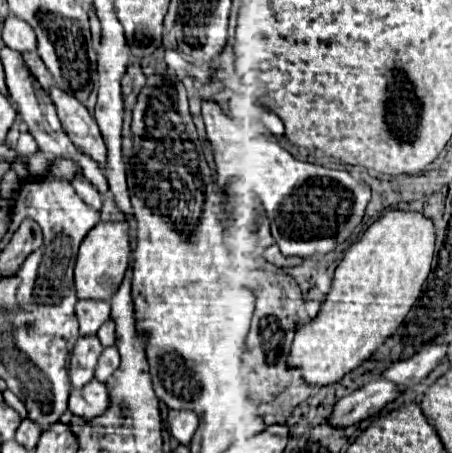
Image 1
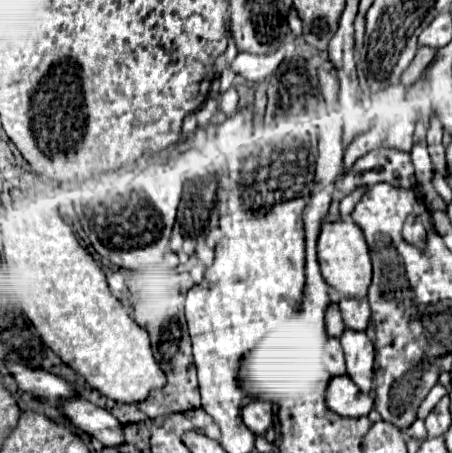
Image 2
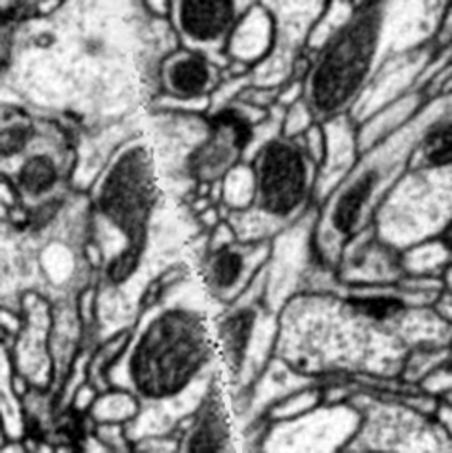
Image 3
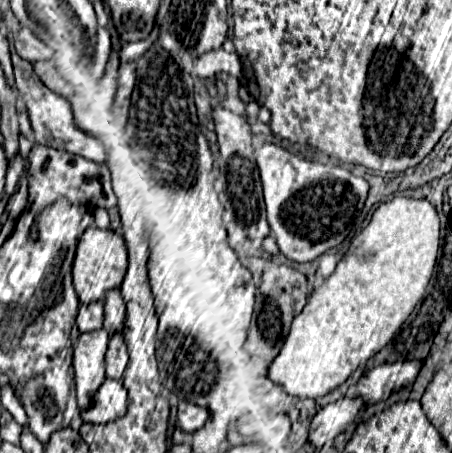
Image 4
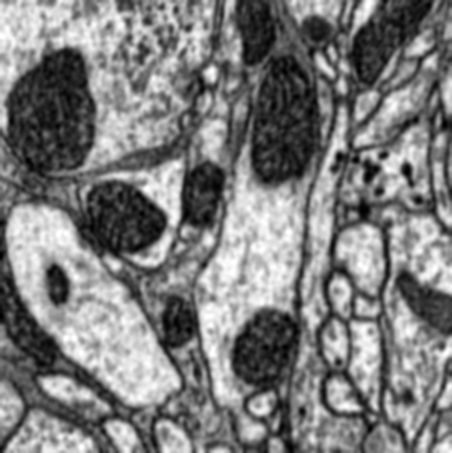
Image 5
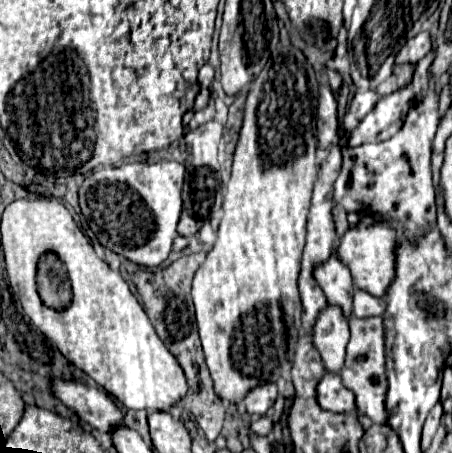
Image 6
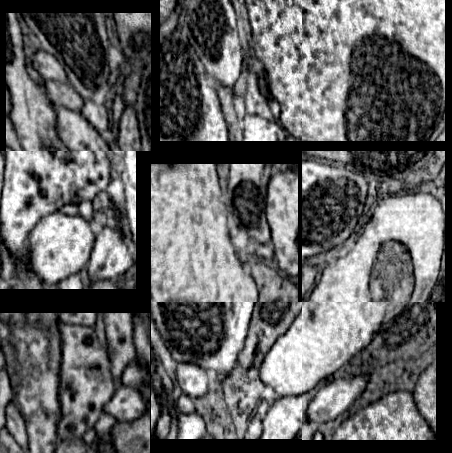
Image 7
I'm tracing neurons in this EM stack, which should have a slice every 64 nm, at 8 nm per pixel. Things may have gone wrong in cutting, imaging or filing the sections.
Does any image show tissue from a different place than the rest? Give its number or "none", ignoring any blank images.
3

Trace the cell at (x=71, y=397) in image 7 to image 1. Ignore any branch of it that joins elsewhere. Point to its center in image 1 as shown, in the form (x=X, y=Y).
(x=87, y=352)

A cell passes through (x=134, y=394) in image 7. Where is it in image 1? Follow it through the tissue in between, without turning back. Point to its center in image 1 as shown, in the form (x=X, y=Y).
(x=92, y=400)

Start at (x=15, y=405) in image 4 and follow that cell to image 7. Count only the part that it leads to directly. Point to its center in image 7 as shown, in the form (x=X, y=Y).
(x=5, y=392)

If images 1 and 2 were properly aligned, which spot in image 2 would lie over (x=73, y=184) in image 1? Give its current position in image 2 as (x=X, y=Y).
(x=370, y=181)

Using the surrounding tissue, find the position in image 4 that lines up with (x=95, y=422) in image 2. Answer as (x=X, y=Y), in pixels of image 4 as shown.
(x=344, y=411)

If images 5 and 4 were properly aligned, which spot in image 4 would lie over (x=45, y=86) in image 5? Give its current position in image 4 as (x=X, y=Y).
(x=402, y=78)

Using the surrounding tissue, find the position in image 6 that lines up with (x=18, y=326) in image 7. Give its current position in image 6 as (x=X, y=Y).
(x=432, y=316)

